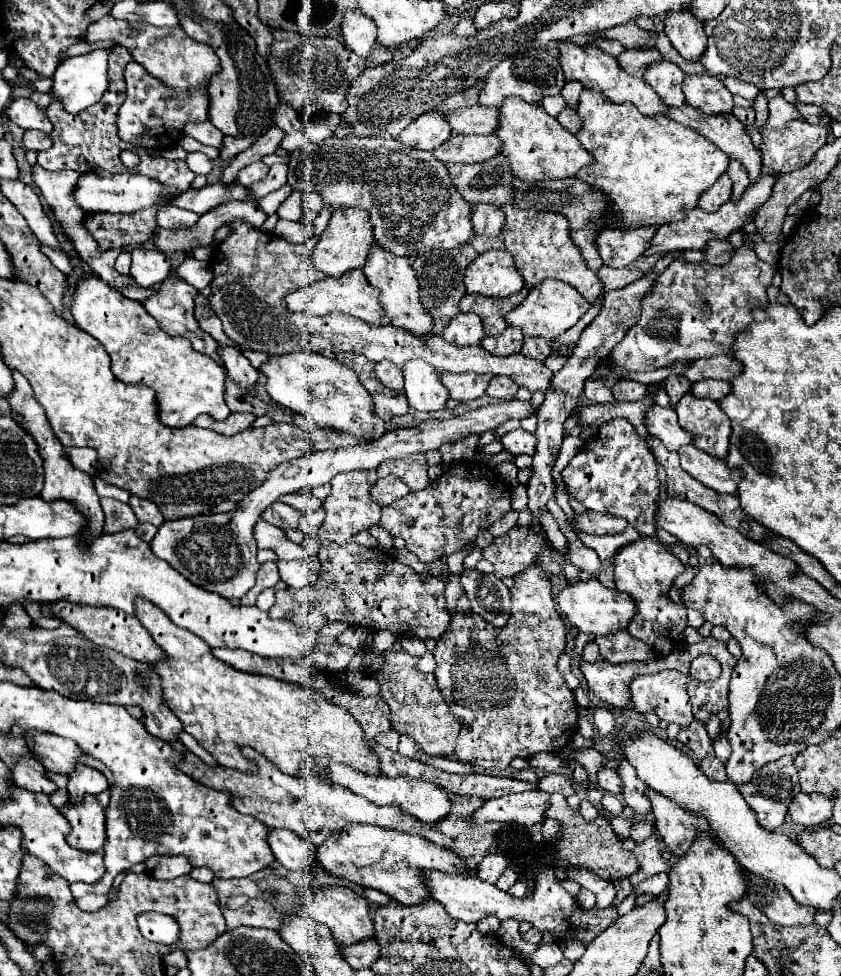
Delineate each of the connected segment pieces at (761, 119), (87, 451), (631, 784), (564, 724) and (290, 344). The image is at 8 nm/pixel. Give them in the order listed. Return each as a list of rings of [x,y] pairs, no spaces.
[[[759,91],[757,97],[755,97],[755,101],[753,101],[753,109],[755,109],[755,113],[757,113],[757,119],[755,119],[757,129],[761,129],[761,125],[765,125],[765,121],[767,121],[767,113],[769,113],[769,105],[767,105],[767,103],[769,103],[769,101],[767,101],[765,93]]]
[[[67,447],[67,457],[73,461],[73,465],[89,475],[95,473],[97,467],[97,449],[93,447]]]
[[[623,759],[623,761],[619,761],[619,765],[617,765],[617,773],[619,773],[621,781],[623,781],[623,799],[625,799],[625,803],[627,803],[637,815],[647,815],[647,813],[651,813],[649,801],[643,797],[643,791],[647,789],[647,785],[641,783],[641,779],[639,779],[637,773],[635,773],[635,769]]]
[[[529,565],[517,575],[511,589],[511,597],[523,601],[521,613],[511,613],[503,629],[493,627],[477,613],[455,611],[443,637],[437,641],[433,651],[437,669],[435,679],[449,705],[451,713],[461,719],[461,731],[455,745],[455,759],[479,767],[481,771],[503,771],[511,759],[529,759],[535,753],[559,753],[571,745],[577,733],[577,703],[573,691],[561,679],[557,661],[567,643],[567,629],[557,613],[555,599],[551,593],[551,577],[541,565]]]
[[[241,219],[229,221],[227,227],[229,227],[229,237],[219,245],[211,261],[213,293],[209,295],[209,301],[211,301],[211,309],[223,321],[225,335],[233,339],[241,349],[261,351],[265,355],[289,355],[303,349],[323,353],[323,355],[357,353],[357,355],[365,355],[371,361],[389,359],[397,363],[397,367],[403,367],[411,359],[423,359],[439,373],[473,371],[473,373],[505,375],[505,377],[511,377],[519,387],[527,387],[531,393],[549,389],[549,379],[553,373],[541,361],[529,359],[521,353],[493,357],[489,351],[481,349],[479,345],[457,349],[457,345],[445,343],[439,335],[417,337],[395,325],[371,327],[371,325],[365,325],[361,319],[341,315],[341,313],[329,313],[329,315],[317,317],[311,313],[289,311],[283,297],[287,293],[293,293],[297,287],[313,281],[311,251],[315,247],[317,237],[311,237],[305,243],[297,245],[297,243],[279,239],[275,233],[265,233],[261,229],[249,227],[249,223]]]

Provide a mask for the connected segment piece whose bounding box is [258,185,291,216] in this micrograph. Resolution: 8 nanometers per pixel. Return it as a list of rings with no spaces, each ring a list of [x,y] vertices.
[[[283,185],[281,189],[273,191],[261,198],[258,203],[267,216],[276,213],[277,209],[291,195],[291,189],[289,185]]]

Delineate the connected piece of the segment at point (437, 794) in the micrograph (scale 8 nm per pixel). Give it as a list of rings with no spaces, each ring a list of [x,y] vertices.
[[[317,759],[315,763],[325,765],[331,771],[331,783],[343,785],[347,789],[351,789],[353,793],[373,801],[375,805],[397,805],[401,809],[405,809],[407,813],[413,813],[417,819],[421,819],[423,823],[437,823],[441,819],[445,819],[451,811],[451,797],[447,793],[447,789],[429,783],[429,781],[417,781],[417,779],[409,779],[409,777],[371,777],[371,775],[363,775],[361,771],[343,765],[343,763],[329,763],[325,759]]]

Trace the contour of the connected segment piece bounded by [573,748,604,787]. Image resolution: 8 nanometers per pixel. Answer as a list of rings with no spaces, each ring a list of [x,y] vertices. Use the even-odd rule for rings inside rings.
[[[594,748],[574,750],[573,759],[582,763],[588,774],[588,781],[591,787],[597,784],[597,772],[602,767],[604,756]]]

